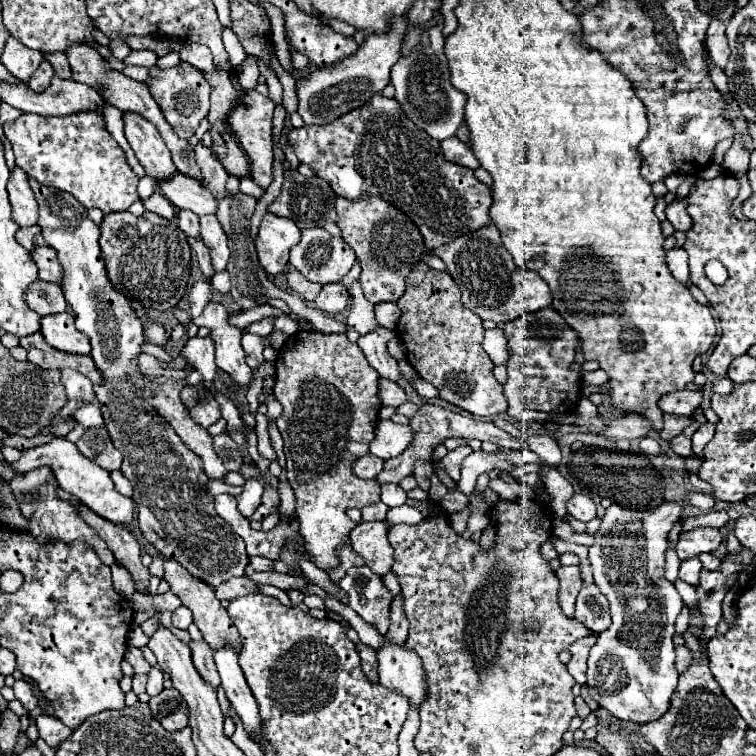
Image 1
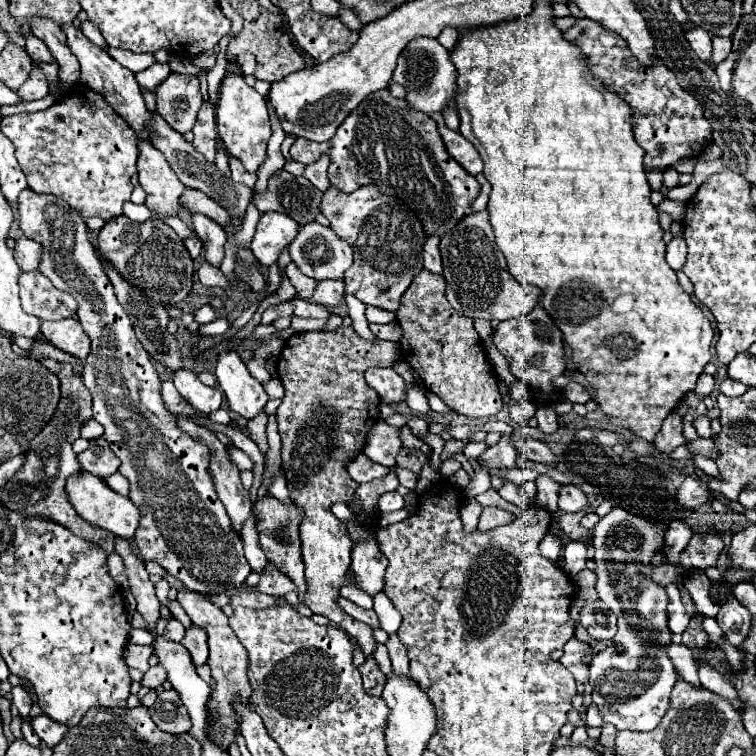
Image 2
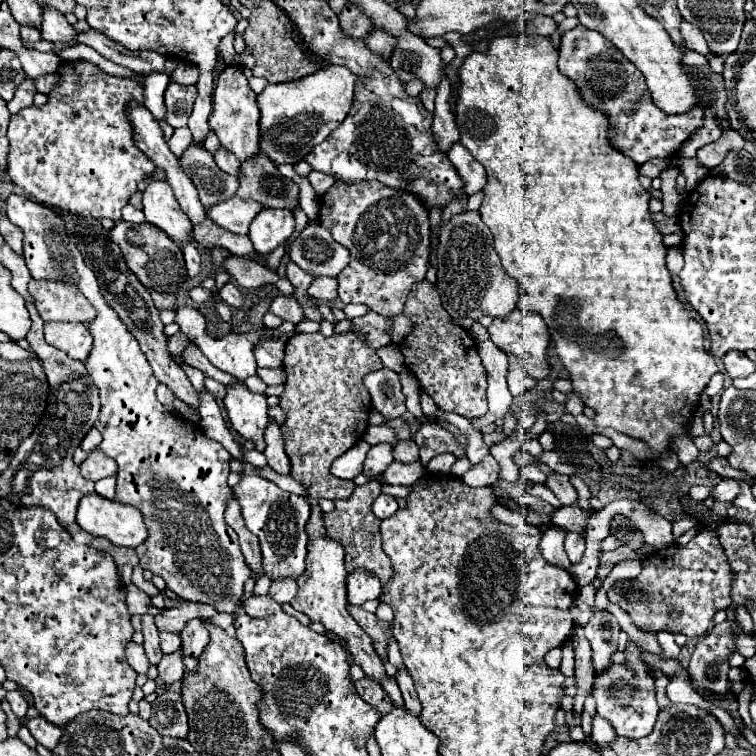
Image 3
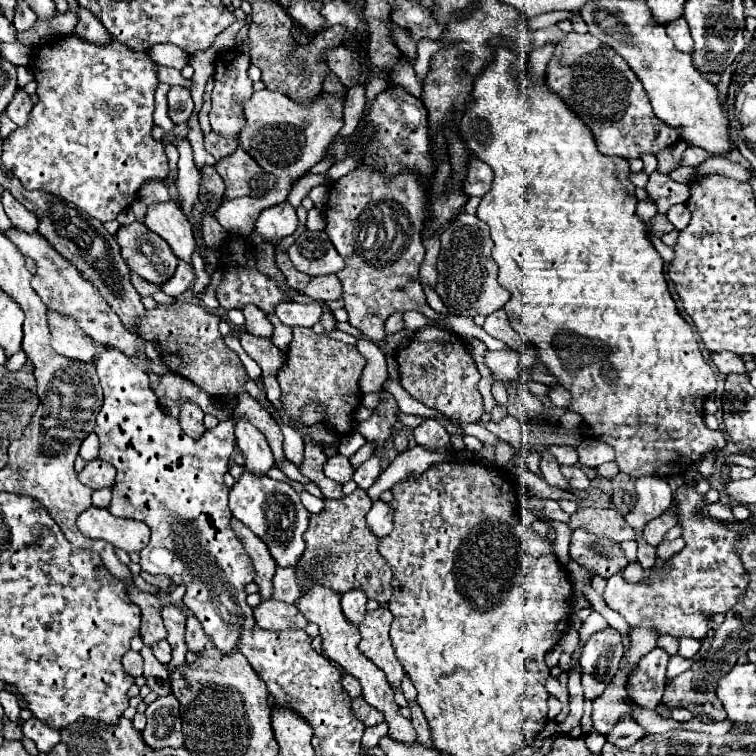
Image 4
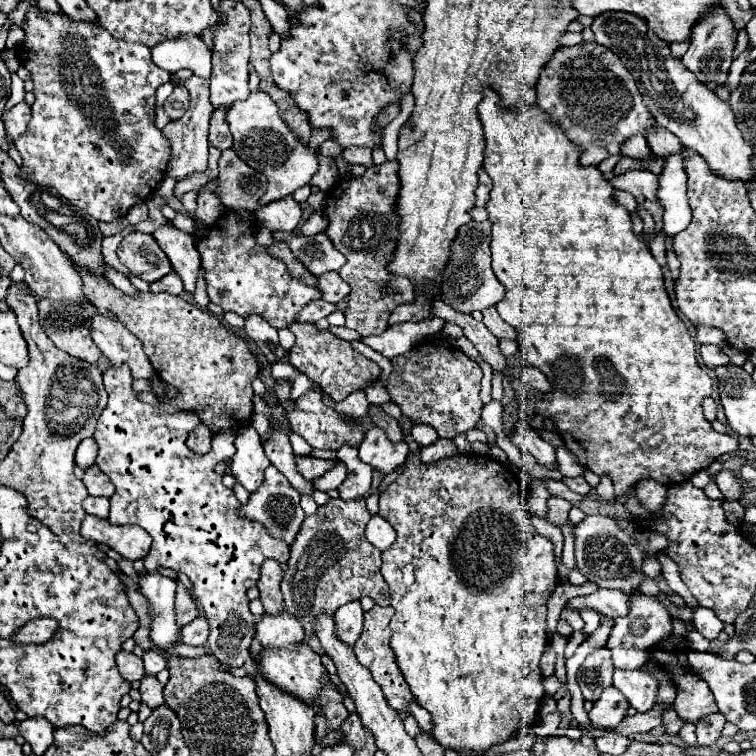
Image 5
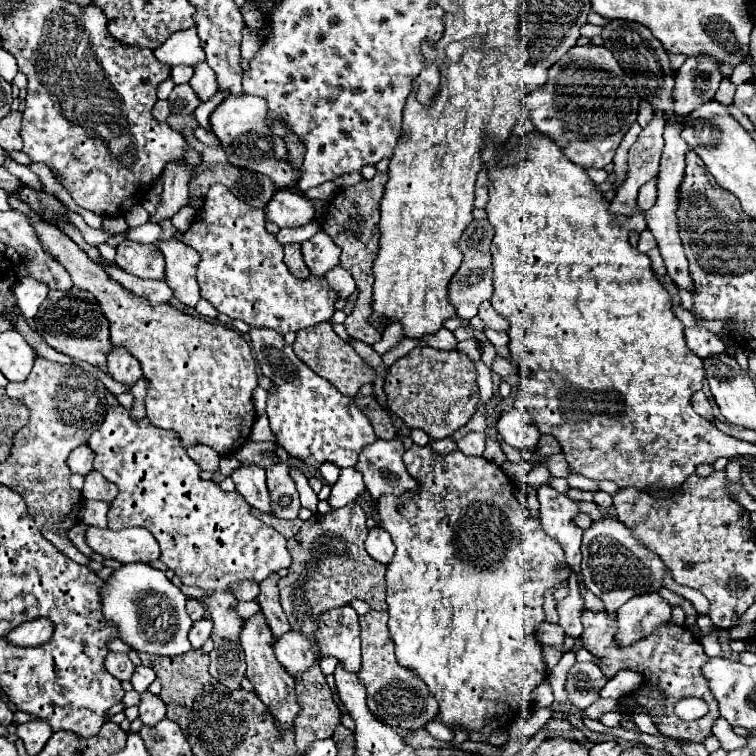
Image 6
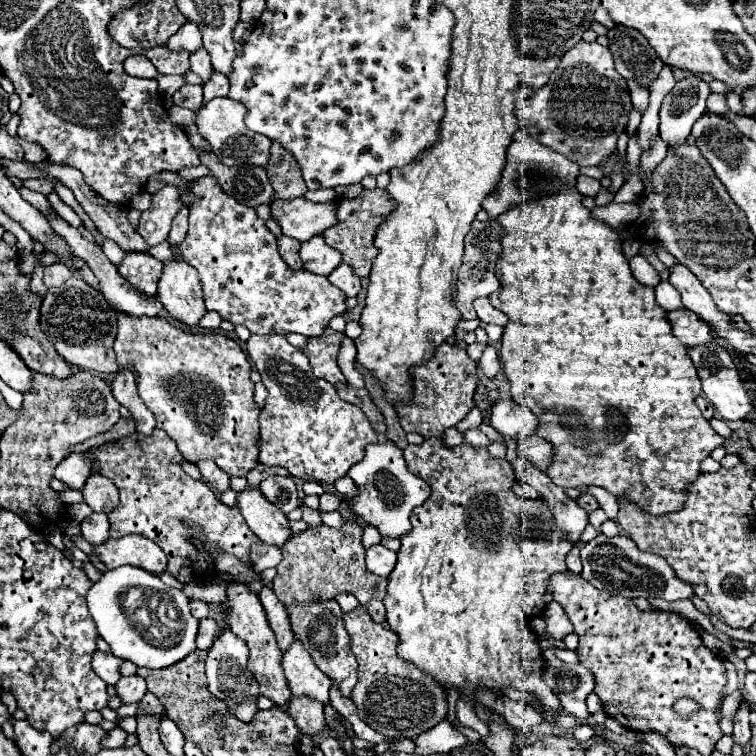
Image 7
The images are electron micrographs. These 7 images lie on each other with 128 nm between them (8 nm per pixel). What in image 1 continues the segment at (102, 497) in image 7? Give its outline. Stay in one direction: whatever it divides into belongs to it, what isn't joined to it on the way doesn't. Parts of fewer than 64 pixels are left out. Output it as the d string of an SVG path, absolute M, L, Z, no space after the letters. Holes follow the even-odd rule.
M106 426L88 428L84 436L76 442L76 446L86 458L90 458L94 464L102 466L108 472L118 470L122 464L122 454L114 448Z

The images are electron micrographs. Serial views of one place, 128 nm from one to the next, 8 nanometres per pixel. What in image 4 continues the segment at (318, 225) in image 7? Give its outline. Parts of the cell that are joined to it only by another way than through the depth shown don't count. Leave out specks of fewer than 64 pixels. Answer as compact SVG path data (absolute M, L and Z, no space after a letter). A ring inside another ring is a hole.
M282 202L260 212L254 232L262 236L266 242L272 242L290 236L296 228L298 228L296 210L290 206L290 202Z

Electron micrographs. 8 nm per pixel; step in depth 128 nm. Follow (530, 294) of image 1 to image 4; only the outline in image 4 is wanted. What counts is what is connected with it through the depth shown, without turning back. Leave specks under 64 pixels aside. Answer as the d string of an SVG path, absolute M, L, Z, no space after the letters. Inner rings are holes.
M460 214L442 234L442 248L438 256L438 282L436 292L446 304L450 314L478 316L492 314L510 300L510 292L498 284L498 264L492 254L490 228L478 216Z

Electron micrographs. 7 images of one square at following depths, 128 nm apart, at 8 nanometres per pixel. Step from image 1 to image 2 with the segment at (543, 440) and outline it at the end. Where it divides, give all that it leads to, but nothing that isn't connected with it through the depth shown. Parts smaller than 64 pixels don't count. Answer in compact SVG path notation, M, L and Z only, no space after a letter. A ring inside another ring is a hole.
M538 476L536 478L536 506L546 508L548 512L556 512L558 510L558 490L560 484L550 478L550 476Z

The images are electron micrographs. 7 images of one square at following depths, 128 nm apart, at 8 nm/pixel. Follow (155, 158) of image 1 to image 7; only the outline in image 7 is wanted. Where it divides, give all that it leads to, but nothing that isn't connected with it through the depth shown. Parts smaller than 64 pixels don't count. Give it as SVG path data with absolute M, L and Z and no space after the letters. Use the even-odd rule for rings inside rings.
M176 258L164 262L164 272L158 282L158 296L170 316L186 322L188 326L198 324L206 312L196 270L184 260Z

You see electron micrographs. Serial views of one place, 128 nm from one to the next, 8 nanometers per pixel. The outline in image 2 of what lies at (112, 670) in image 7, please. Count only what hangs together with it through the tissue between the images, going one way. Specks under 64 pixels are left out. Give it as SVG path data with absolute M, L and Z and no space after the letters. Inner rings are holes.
M128 644L126 650L124 650L124 660L126 660L128 666L138 668L140 672L146 672L148 670L148 658L150 658L150 654L152 654L150 646Z

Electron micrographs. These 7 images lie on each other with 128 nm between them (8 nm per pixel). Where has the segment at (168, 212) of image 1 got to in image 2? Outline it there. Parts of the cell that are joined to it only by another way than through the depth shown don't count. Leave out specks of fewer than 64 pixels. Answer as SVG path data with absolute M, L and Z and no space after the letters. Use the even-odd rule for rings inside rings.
M166 217L166 218L160 218L162 219L166 224L168 224L171 228L174 229L174 231L182 238L182 240L185 240L186 238L190 236L196 236L197 238L200 238L197 234L194 234L191 232L191 229L179 218L179 217Z

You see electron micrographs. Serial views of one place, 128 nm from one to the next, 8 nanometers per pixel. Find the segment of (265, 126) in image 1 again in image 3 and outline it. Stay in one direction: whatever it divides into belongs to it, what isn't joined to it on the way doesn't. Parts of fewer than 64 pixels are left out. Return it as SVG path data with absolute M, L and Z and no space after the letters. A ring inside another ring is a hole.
M232 66L232 70L222 70L216 78L210 128L218 136L220 144L228 148L228 152L236 154L240 162L252 160L254 156L258 156L260 152L260 112L256 108L256 94L248 86L248 80L238 66Z

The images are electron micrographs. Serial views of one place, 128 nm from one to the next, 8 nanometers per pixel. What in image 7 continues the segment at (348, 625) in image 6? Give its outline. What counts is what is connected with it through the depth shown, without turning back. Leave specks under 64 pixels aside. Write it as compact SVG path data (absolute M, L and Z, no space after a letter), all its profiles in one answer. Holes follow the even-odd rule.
M328 600L328 602L318 602L318 604L304 604L304 606L288 606L288 616L292 622L292 630L296 634L296 638L300 638L306 646L306 650L312 654L316 666L330 676L332 680L338 682L340 692L344 696L350 696L354 684L356 684L356 670L358 670L358 662L356 656L350 650L350 636L348 630L344 628L344 612L338 606L336 600Z

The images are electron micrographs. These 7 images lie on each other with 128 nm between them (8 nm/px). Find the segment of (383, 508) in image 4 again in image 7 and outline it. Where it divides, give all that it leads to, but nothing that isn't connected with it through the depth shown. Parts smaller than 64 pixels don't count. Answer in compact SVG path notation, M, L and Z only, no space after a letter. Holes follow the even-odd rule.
M382 544L366 548L366 568L378 576L388 576L394 570L396 552L388 550Z

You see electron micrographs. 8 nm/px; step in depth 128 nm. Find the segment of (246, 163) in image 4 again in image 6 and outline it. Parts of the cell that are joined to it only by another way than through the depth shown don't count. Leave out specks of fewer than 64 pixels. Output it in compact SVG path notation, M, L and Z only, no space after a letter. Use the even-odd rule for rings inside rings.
M188 128L188 132L184 132L184 136L190 140L192 148L196 148L200 154L202 154L202 164L198 168L198 174L192 178L192 184L190 184L190 198L204 198L208 194L208 188L212 184L224 184L228 186L228 190L234 192L236 198L244 200L246 204L250 204L252 208L264 208L268 204L268 200L274 196L274 184L270 182L270 178L266 178L264 174L260 172L252 172L252 170L246 170L246 168L238 168L238 166L232 166L228 160L226 160L226 154L224 154L224 148L206 148L202 146L194 136L192 136L192 130L194 128Z

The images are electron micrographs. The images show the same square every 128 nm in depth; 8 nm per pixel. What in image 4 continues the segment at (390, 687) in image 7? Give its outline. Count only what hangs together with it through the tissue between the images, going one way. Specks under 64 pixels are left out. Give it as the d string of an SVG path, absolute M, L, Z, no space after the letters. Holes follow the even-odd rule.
M380 606L378 610L366 612L364 620L360 622L360 652L368 656L380 670L384 670L388 682L392 688L400 686L400 680L404 676L402 664L394 656L394 648L388 636L392 624L392 612L386 606Z

